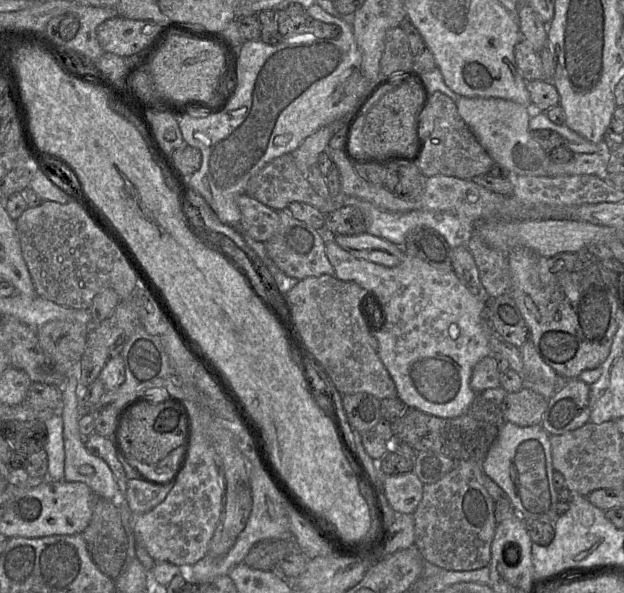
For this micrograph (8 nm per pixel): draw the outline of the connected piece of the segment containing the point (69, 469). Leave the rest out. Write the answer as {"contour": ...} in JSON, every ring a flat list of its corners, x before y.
{"contour":[[75,364,72,370,66,372,65,381,61,386,62,402,61,415,63,419,64,441,64,480,67,482,85,483,96,496,110,501,120,499,120,490,109,466,102,459,90,454,84,445,85,438,79,432,80,417,80,365]]}

